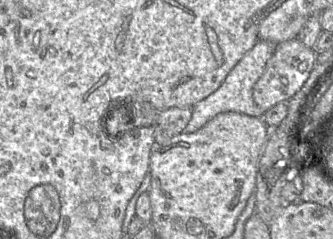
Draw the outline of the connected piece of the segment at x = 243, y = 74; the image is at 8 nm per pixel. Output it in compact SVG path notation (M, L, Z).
M258 40L254 47L249 50L228 73L218 89L193 106L191 119L182 132L194 133L220 113L234 112L263 118L265 112L263 112L254 102L253 87L264 73L266 64L272 56L276 45L277 44Z

